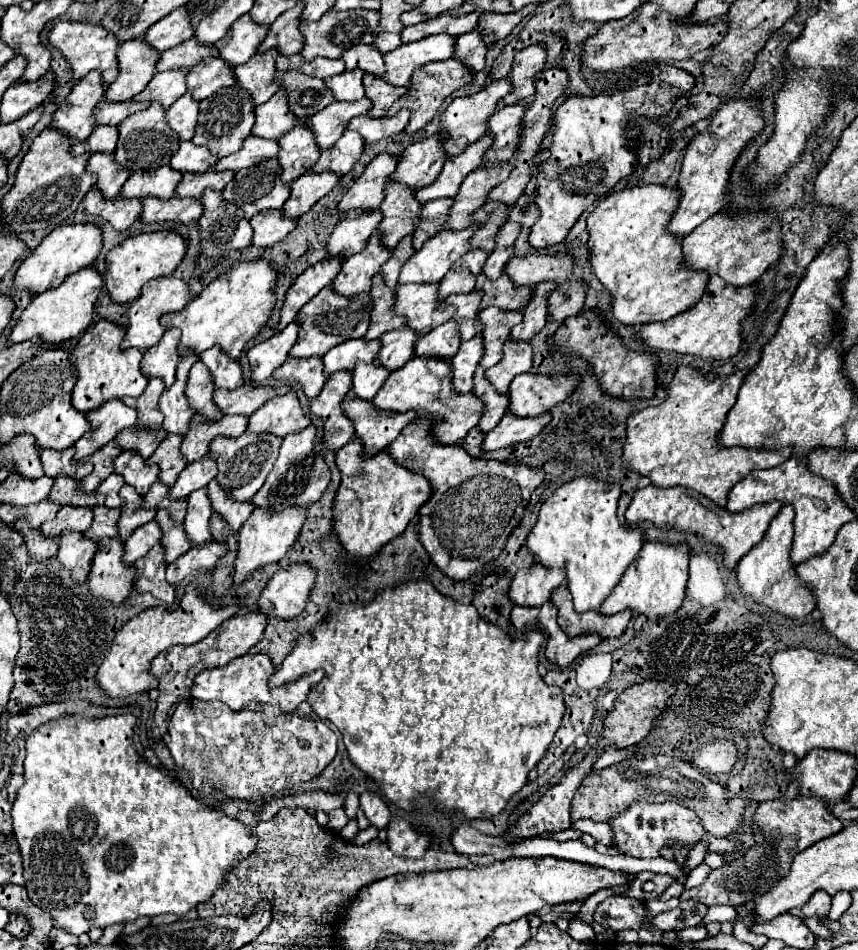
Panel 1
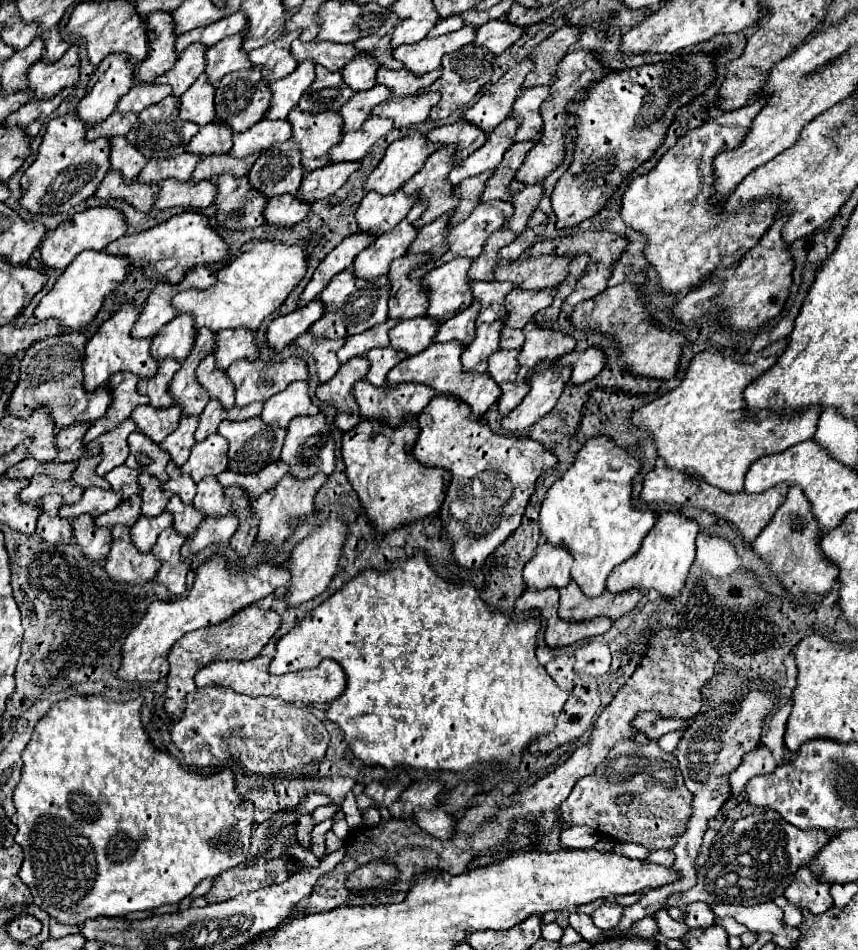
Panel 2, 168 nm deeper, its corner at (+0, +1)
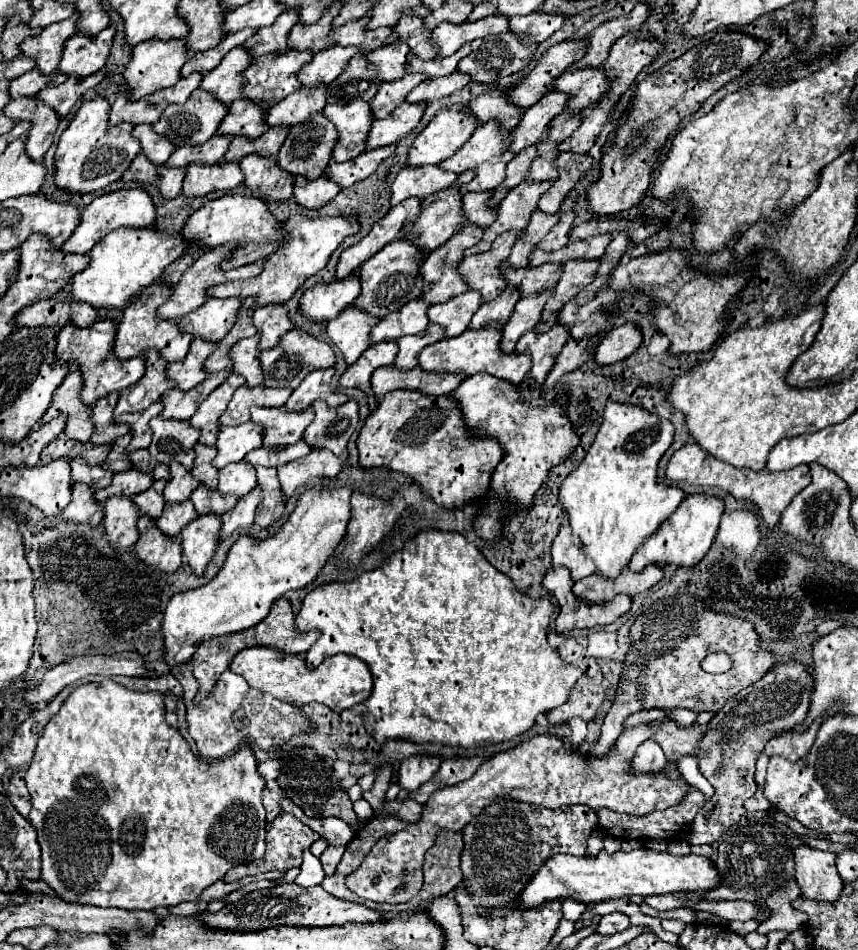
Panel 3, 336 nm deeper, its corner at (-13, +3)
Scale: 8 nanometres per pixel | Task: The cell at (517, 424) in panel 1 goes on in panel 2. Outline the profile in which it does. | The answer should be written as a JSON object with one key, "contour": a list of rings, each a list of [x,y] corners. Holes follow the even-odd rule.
{"contour":[[[562,367],[562,369],[546,369],[542,373],[538,373],[536,377],[532,377],[530,381],[530,391],[524,397],[524,401],[520,405],[516,405],[500,423],[502,431],[506,433],[520,433],[528,427],[532,427],[534,423],[538,423],[544,415],[548,415],[558,397],[564,391],[564,383],[570,377],[570,369]]]}

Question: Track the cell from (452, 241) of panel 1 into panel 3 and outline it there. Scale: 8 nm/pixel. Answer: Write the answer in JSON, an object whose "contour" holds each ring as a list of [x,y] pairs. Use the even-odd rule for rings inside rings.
{"contour":[[[541,181],[541,183],[521,183],[515,189],[511,189],[505,197],[505,201],[499,205],[499,215],[497,221],[485,229],[483,239],[465,251],[465,255],[473,253],[483,253],[491,247],[497,235],[511,231],[511,229],[525,229],[529,223],[529,217],[533,209],[537,207],[539,197],[551,187],[551,181]]]}

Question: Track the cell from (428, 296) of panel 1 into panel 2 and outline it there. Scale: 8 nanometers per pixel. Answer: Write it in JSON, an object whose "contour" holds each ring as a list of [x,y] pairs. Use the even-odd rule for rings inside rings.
{"contour":[[[454,259],[444,263],[422,277],[422,285],[428,293],[426,317],[442,325],[448,315],[456,315],[468,309],[472,303],[470,281],[466,277],[472,259]]]}

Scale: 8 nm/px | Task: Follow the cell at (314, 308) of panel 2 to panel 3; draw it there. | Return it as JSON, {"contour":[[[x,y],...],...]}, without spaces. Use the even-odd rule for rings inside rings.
{"contour":[[[357,271],[345,279],[317,283],[301,297],[301,313],[311,321],[331,321],[361,293]]]}

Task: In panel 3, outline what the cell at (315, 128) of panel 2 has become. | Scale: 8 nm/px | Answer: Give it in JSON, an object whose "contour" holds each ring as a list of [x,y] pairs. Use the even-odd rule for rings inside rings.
{"contour":[[[351,101],[351,105],[327,105],[323,113],[333,121],[333,125],[339,131],[339,141],[333,149],[333,159],[337,163],[343,163],[361,155],[365,151],[369,129],[375,121],[369,103]]]}

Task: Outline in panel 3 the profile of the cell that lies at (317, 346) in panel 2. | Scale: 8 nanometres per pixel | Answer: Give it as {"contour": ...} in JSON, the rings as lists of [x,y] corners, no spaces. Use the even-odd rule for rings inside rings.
{"contour":[[[355,305],[345,307],[341,315],[329,321],[327,335],[343,353],[347,365],[353,365],[361,357],[361,353],[369,347],[369,333],[373,325],[377,325],[379,321],[381,321],[379,317],[373,317],[357,309]]]}

